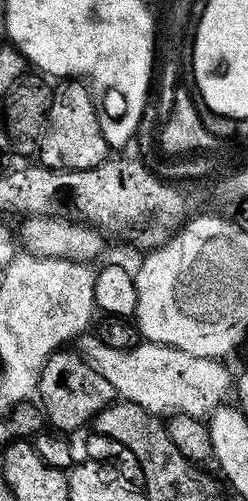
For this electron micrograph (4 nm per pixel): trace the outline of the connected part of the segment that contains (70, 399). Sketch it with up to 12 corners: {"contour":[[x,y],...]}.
{"contour":[[76,350],[54,351],[37,378],[48,426],[88,428],[118,398]]}

